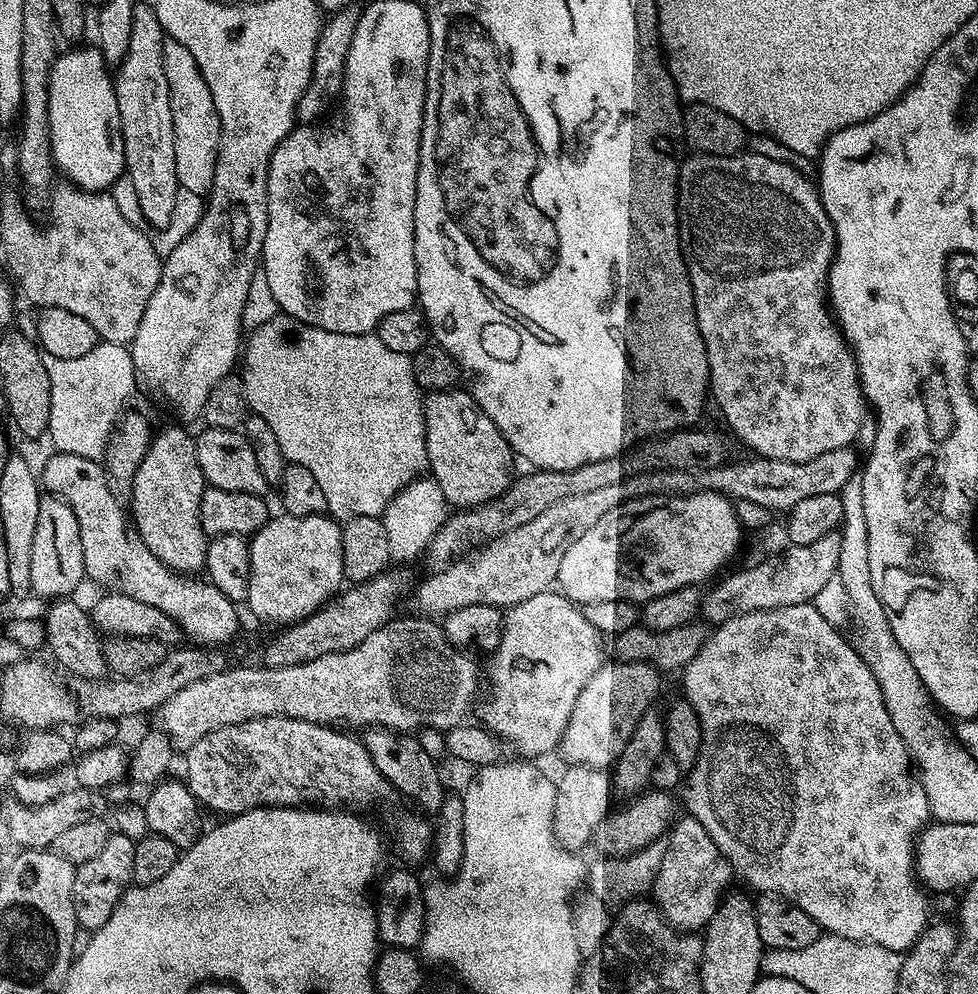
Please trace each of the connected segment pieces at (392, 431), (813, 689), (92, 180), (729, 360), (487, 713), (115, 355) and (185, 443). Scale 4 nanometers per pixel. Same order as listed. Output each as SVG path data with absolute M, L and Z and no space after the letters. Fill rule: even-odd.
M277 314L264 325L251 329L249 338L242 348L242 379L244 382L244 401L247 402L251 415L260 416L269 425L278 438L278 446L282 446L285 461L298 466L306 466L310 474L314 474L318 487L326 498L327 515L337 522L343 522L359 516L381 517L396 494L421 475L428 467L426 454L426 422L424 421L424 396L414 378L412 356L398 354L398 350L390 350L375 334L355 336L354 334L334 334L321 328L310 326L306 322L296 320L293 316Z
M811 603L737 614L725 624L715 625L714 630L705 635L704 645L682 669L682 676L683 699L694 706L694 714L698 714L698 722L702 726L700 753L687 773L686 787L683 789L684 804L688 807L685 809L687 815L706 826L706 834L714 838L714 846L718 846L718 850L727 858L733 873L739 879L741 876L750 887L757 888L757 893L780 896L798 906L798 910L806 910L806 914L810 914L810 918L814 918L816 925L825 933L857 940L860 944L877 944L886 946L886 950L907 953L930 923L930 896L916 879L914 871L918 834L924 831L930 820L928 799L926 790L914 775L908 747L902 742L898 730L894 730L894 722L890 722L882 690L870 666L866 666L855 647L846 639L845 633L826 622L826 618L822 618Z
M76 48L73 52L61 51L57 55L48 87L48 117L50 118L50 142L52 162L65 172L67 179L77 188L88 192L102 192L111 189L117 180L125 175L122 130L118 118L118 98L113 73L105 64L99 48Z
M745 150L739 156L701 156L699 154L689 155L689 160L685 159L680 165L680 175L676 178L676 206L678 209L678 231L680 234L680 253L684 256L684 264L688 268L688 277L692 287L692 297L694 298L694 310L696 311L696 321L698 330L702 334L702 342L706 346L706 358L708 359L708 386L711 399L716 399L716 404L720 407L720 412L724 415L724 420L728 423L728 428L745 444L748 448L753 448L757 457L766 459L782 459L786 462L802 463L808 459L818 457L818 454L825 454L828 450L836 450L838 447L846 447L853 443L860 434L860 427L866 423L864 408L866 412L866 401L864 391L860 389L860 372L856 369L856 357L852 355L851 347L844 334L836 323L833 313L830 311L828 303L828 271L832 265L832 257L836 251L836 232L832 228L830 218L820 201L820 194L815 183L812 184L795 168L792 164L787 164L784 160L775 160L772 156L763 156L760 152Z
M547 590L542 593L535 594L526 601L518 602L504 612L504 629L502 630L502 638L498 640L496 648L491 652L488 664L488 697L480 704L479 723L493 733L507 747L513 748L513 753L519 754L524 758L540 758L536 756L544 756L547 752L555 753L557 751L562 734L566 730L566 722L570 722L570 710L574 710L574 702L578 702L578 694L582 694L582 686L586 686L586 682L590 682L590 678L595 672L606 662L604 656L604 648L606 652L606 644L602 639L602 634L598 630L594 630L594 626L590 626L590 622L586 622L583 607L577 606L559 590Z
M98 342L94 350L90 350L90 354L82 354L82 358L44 356L44 365L46 374L50 374L50 422L46 436L52 439L51 447L57 452L82 454L82 458L100 460L112 438L118 417L125 411L124 403L138 388L131 351L123 344Z
M168 428L165 432L157 431L152 437L152 443L148 445L146 454L130 481L132 488L132 508L130 504L130 520L134 525L134 531L140 536L140 540L173 572L181 574L200 574L205 571L206 550L210 537L202 530L202 518L200 517L200 503L206 487L206 481L202 474L202 466L198 466L198 454L193 433L183 432L180 428Z

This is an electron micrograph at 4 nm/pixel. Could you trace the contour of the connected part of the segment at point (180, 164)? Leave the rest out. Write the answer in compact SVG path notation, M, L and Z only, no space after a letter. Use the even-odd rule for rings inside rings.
M177 40L164 41L164 69L166 82L170 86L170 106L174 114L174 170L181 188L207 197L214 182L214 166L220 149L220 119L214 110L214 98L206 78L194 62L194 54L186 50Z

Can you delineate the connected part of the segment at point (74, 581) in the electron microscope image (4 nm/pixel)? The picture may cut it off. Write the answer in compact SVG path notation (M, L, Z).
M47 494L41 495L40 505L38 506L38 526L34 529L34 546L30 549L30 582L32 583L32 592L35 593L35 595L52 596L48 598L68 598L73 595L72 591L74 591L80 583L85 583L85 580L82 534L78 530L78 518L74 518L74 510L70 510L70 506L65 500L60 500L56 496L49 496Z

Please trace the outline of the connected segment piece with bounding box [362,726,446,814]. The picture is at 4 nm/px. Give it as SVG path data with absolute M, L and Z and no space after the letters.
M372 726L363 733L362 739L368 748L374 766L388 779L393 789L398 788L410 799L416 800L421 813L435 814L440 811L446 795L444 784L440 781L440 772L436 769L437 761L420 745L419 739L412 734L401 734L390 728Z

